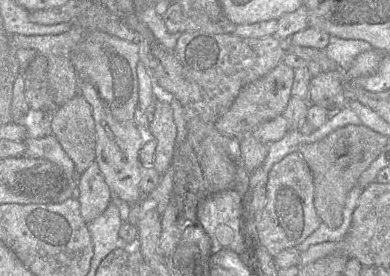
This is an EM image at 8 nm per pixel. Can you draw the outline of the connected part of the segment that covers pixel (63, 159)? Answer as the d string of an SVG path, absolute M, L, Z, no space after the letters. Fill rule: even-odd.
M53 134L42 138L27 137L23 143L26 147L23 157L47 159L78 180L79 175L75 172L74 162Z

